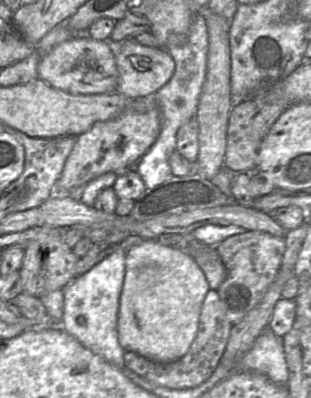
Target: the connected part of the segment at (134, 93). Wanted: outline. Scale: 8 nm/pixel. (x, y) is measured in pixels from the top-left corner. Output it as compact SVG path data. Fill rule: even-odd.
M133 38L124 39L118 43L113 43L113 45L119 72L115 92L130 99L144 97L155 94L171 79L175 70L175 62L165 49L142 45Z

